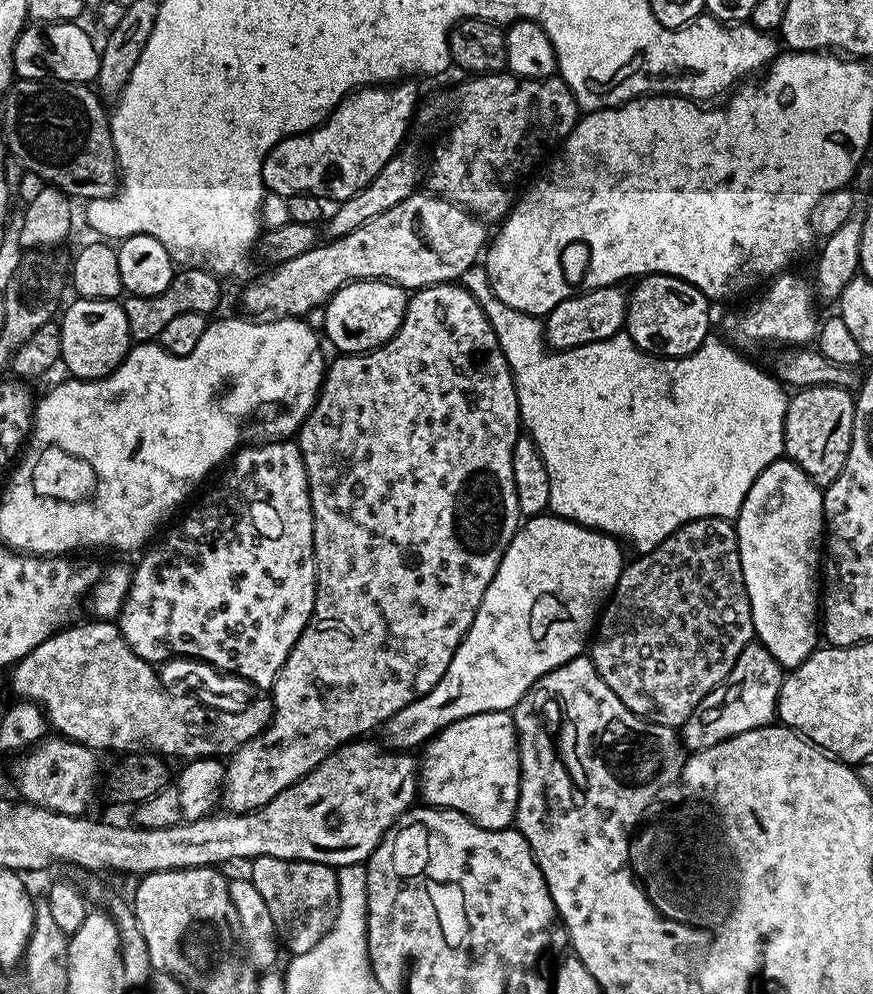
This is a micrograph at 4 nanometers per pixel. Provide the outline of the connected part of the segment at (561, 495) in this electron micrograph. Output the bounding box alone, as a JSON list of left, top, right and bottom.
[462,271,789,554]

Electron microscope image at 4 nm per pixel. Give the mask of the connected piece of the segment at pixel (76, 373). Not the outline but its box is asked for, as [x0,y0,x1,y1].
[59,299,133,380]

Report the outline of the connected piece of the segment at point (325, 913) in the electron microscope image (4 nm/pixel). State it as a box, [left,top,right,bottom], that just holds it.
[250,856,338,956]

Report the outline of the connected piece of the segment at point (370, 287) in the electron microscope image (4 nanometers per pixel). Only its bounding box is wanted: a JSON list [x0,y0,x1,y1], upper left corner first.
[323,280,409,354]

